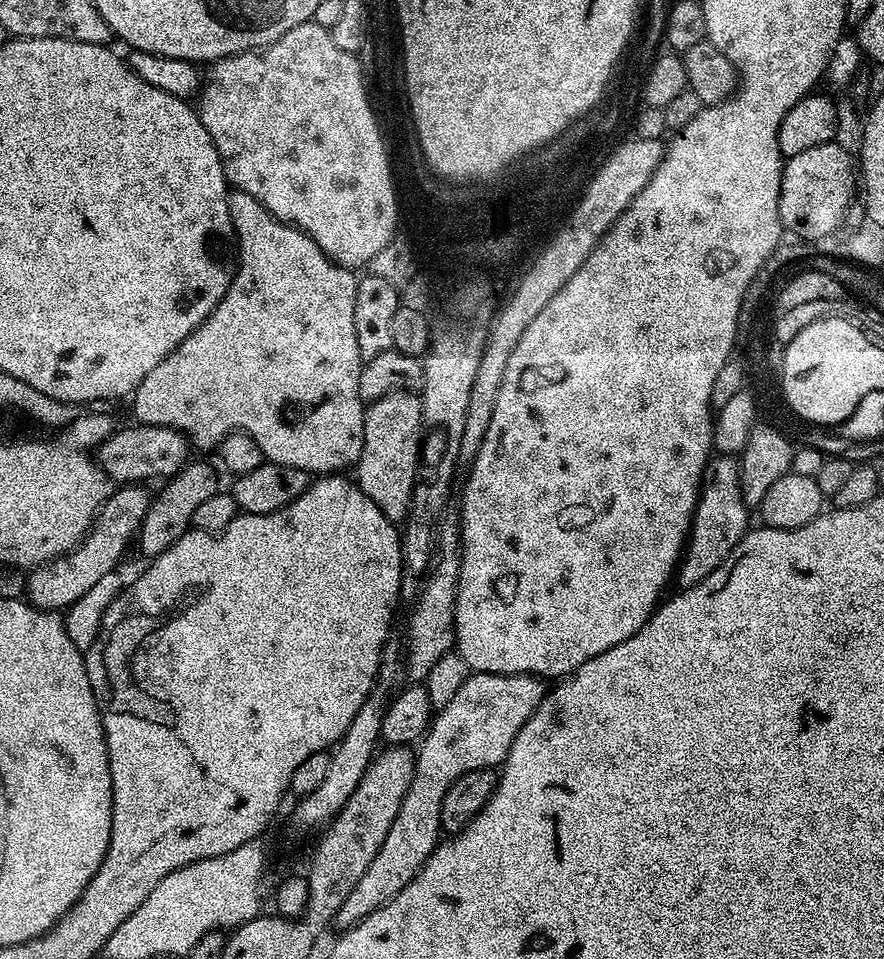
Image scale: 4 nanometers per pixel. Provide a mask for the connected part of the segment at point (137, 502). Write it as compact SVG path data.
M120 486L108 497L108 501L100 508L100 515L92 525L91 532L67 556L60 556L57 560L39 565L31 569L28 576L27 599L32 607L45 610L66 610L90 586L106 574L117 571L120 559L128 548L128 543L133 543L134 537L140 531L140 524L148 512L150 492L144 486Z

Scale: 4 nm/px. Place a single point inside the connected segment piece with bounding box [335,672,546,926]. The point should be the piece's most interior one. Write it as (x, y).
(475, 730)

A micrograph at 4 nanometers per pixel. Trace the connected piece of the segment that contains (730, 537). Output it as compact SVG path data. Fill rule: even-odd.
M723 454L709 459L700 481L700 492L686 537L686 554L681 555L678 561L681 585L696 584L709 576L726 559L734 546L738 546L744 533L749 531L748 515L750 509L742 498L737 461Z

